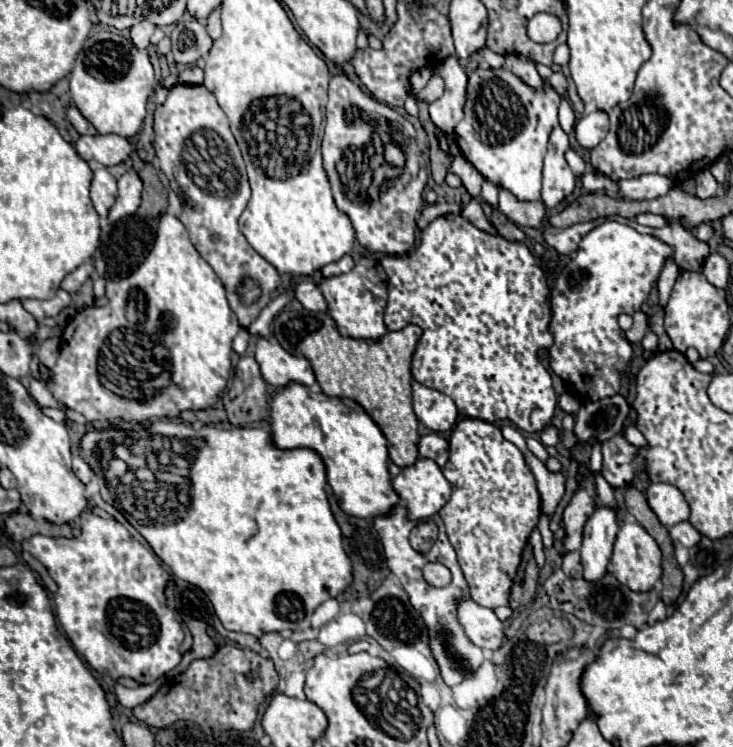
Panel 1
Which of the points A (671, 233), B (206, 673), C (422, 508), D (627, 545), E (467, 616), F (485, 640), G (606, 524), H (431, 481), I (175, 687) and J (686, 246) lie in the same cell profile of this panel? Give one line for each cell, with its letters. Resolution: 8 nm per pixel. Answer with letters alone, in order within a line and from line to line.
A J
B I
C H
D
E F
G

